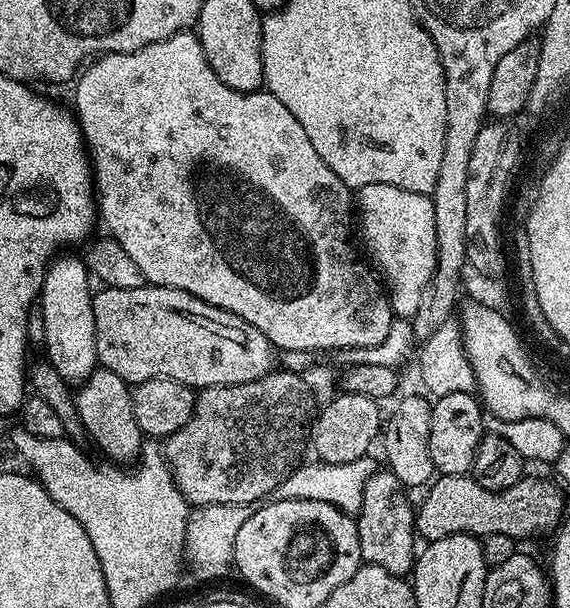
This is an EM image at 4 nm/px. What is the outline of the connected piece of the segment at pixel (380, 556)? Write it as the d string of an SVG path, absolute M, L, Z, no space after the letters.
M389 469L375 470L374 476L364 485L364 501L360 501L360 509L356 516L358 525L358 540L363 564L371 563L388 569L393 575L409 576L414 570L416 558L416 507L410 504L411 492L404 486Z

